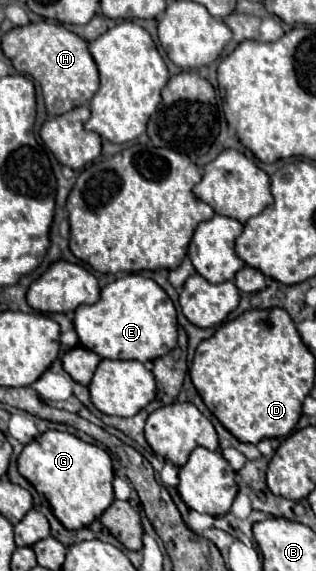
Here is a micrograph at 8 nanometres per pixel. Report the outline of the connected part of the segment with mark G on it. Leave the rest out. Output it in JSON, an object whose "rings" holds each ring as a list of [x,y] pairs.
{"rings":[[[45,431],[27,443],[17,457],[19,473],[45,495],[53,515],[67,529],[89,527],[113,503],[113,463],[105,449],[85,443],[65,431]]]}

